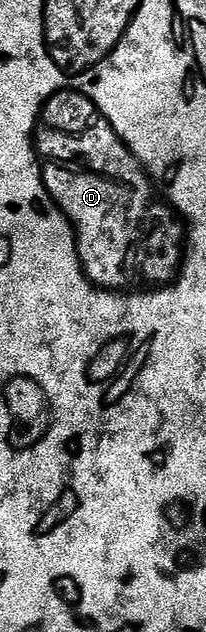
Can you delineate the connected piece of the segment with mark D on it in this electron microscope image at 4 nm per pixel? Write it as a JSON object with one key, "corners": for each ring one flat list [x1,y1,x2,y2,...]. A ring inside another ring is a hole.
{"corners":[[55,92,40,111,34,143,46,190,76,229,80,267,97,288,152,290,176,279,186,251,186,225,167,203,152,197,154,185,148,173,86,94]]}

